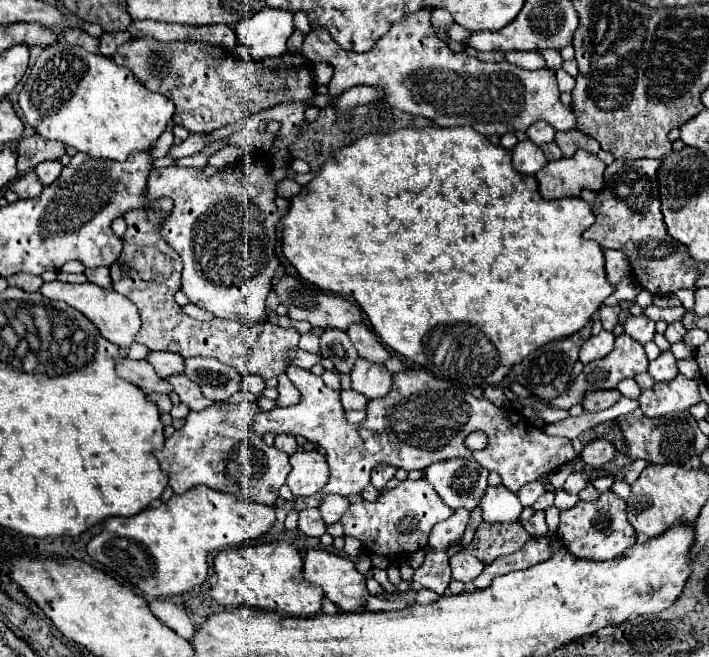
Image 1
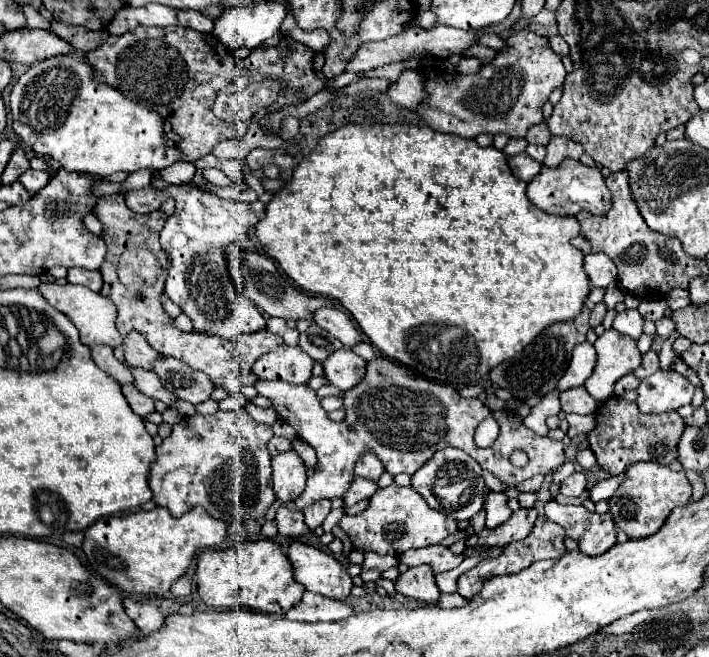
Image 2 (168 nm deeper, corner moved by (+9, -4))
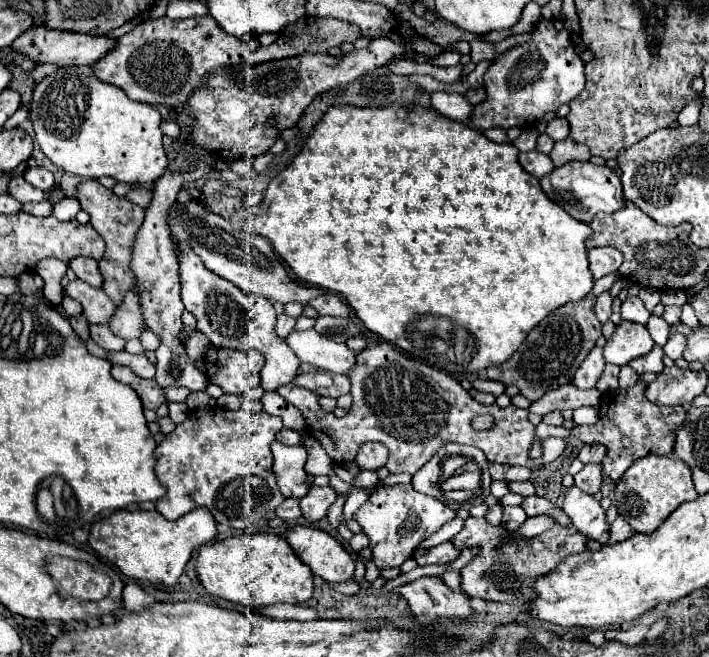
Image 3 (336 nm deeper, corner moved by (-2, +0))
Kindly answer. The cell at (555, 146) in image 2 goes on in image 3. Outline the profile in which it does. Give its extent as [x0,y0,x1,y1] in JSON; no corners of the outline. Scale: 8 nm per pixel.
[550,138,590,166]

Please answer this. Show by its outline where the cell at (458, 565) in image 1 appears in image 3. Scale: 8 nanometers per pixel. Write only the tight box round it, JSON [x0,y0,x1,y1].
[414,542,460,566]

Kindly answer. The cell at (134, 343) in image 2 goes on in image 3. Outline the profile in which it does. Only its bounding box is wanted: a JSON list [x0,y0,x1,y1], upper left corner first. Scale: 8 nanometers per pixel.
[108,292,146,340]

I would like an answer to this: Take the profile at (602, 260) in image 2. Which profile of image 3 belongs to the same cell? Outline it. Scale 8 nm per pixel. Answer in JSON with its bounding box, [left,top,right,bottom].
[588,246,622,278]

